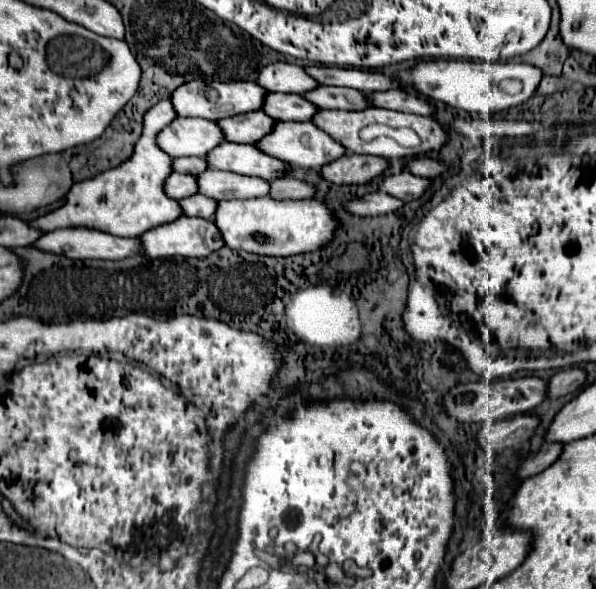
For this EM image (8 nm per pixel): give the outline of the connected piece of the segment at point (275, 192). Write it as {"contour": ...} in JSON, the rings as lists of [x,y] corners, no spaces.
{"contour":[[[276,178],[270,182],[268,196],[274,200],[304,200],[314,196],[314,186],[292,178]]]}

